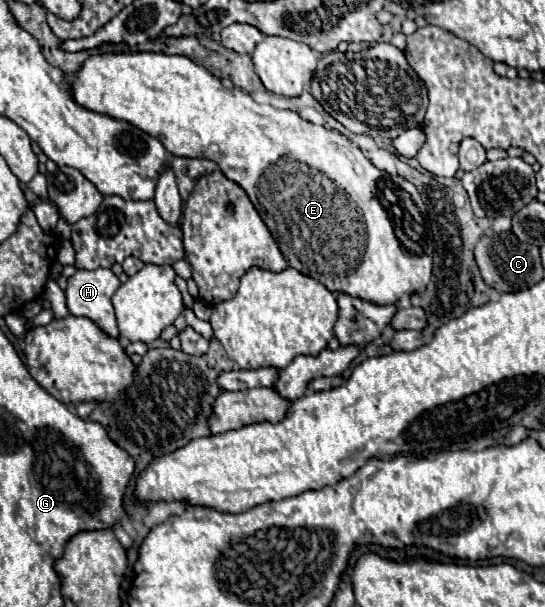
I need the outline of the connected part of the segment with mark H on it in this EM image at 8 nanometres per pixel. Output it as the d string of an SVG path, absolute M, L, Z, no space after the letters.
M96 268L96 270L76 270L74 276L68 278L66 286L66 306L72 316L84 316L96 322L108 336L118 338L118 326L116 326L116 316L112 308L112 294L118 290L120 280L114 276L110 268Z

